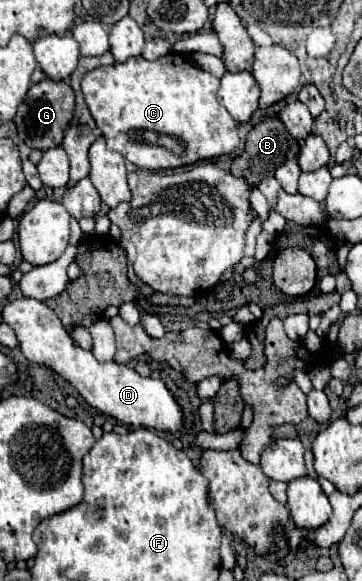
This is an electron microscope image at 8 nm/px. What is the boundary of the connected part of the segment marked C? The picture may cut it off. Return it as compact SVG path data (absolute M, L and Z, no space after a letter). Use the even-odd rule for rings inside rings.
M168 53L156 61L148 61L144 57L132 57L124 63L114 63L108 67L98 67L90 73L86 73L82 81L82 93L86 99L86 105L106 137L108 149L122 153L128 161L132 161L138 169L158 171L158 169L174 169L182 165L190 165L202 159L212 159L218 155L232 153L238 147L238 133L236 133L236 121L230 117L230 113L218 103L216 91L218 91L220 79L206 73L204 69L192 65L186 61L186 57L178 53ZM160 135L174 137L182 145L182 151L166 149L162 145Z

